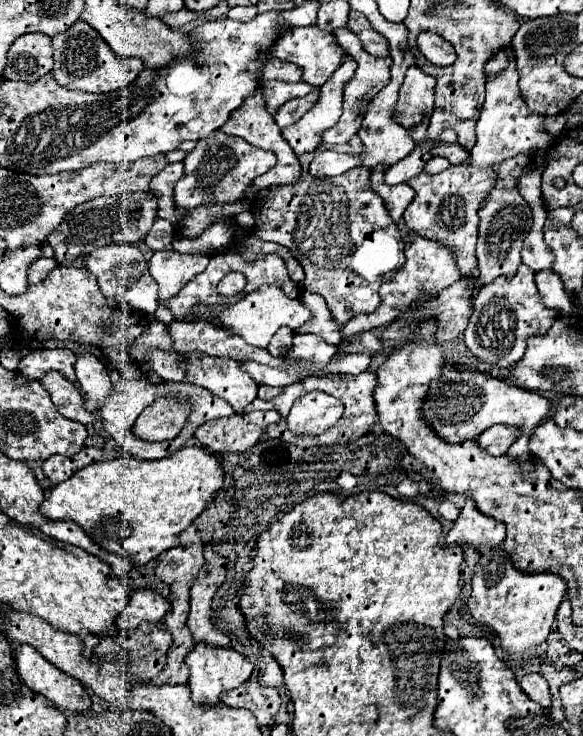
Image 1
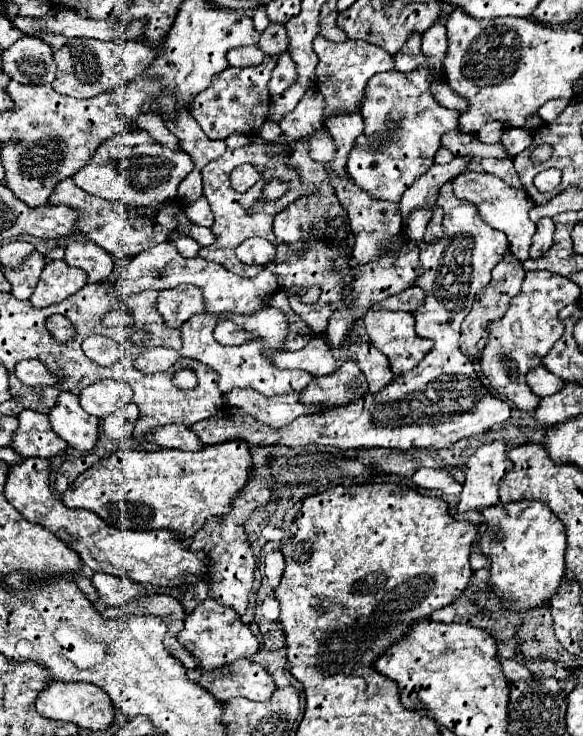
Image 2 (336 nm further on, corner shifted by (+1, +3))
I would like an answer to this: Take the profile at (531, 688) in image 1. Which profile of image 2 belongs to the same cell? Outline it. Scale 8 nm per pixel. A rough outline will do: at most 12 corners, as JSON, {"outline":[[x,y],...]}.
{"outline":[[501,659],[507,681],[531,677],[529,669],[517,661]]}

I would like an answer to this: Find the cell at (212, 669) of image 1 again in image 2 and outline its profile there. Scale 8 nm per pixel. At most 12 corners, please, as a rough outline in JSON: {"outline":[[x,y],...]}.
{"outline":[[201,601],[179,643],[205,671],[253,657],[259,641],[231,607]]}

